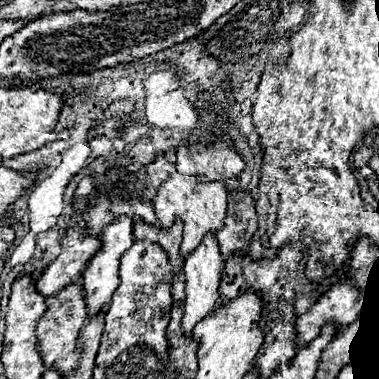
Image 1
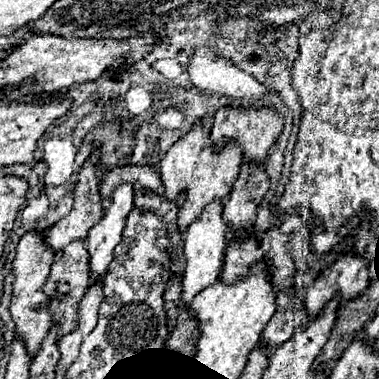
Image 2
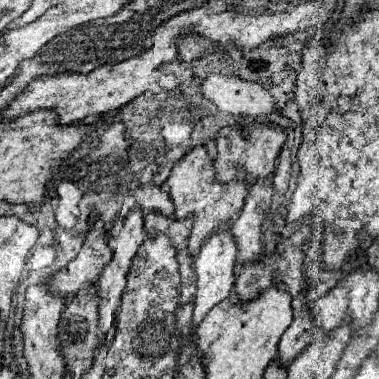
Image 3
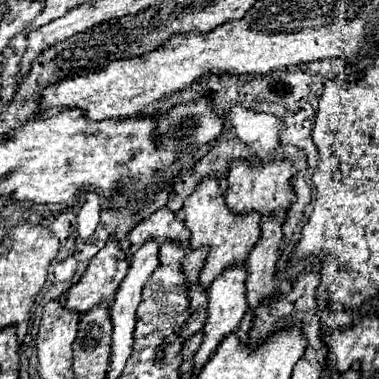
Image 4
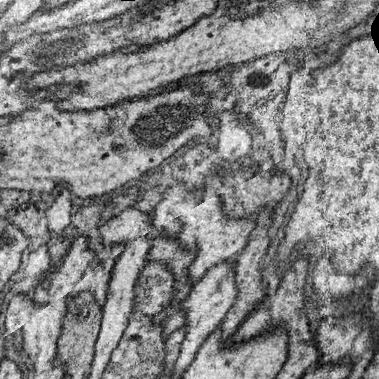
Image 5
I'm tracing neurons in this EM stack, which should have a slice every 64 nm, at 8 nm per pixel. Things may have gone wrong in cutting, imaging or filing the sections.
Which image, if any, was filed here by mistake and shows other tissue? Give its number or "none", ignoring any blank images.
none

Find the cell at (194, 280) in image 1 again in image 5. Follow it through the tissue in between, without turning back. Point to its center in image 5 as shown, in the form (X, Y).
(212, 296)

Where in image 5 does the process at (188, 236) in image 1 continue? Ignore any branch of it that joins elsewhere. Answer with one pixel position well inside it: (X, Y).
(209, 232)

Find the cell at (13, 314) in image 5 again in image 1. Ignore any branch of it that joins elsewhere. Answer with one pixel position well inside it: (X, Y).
(23, 367)

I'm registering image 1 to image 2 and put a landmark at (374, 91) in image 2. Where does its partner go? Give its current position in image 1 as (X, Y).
(336, 128)

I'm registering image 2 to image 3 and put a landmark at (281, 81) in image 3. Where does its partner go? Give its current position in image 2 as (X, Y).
(279, 76)

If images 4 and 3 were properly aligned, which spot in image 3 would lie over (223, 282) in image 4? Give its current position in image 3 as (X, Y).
(205, 261)

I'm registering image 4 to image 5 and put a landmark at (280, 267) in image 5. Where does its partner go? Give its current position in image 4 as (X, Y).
(286, 285)

